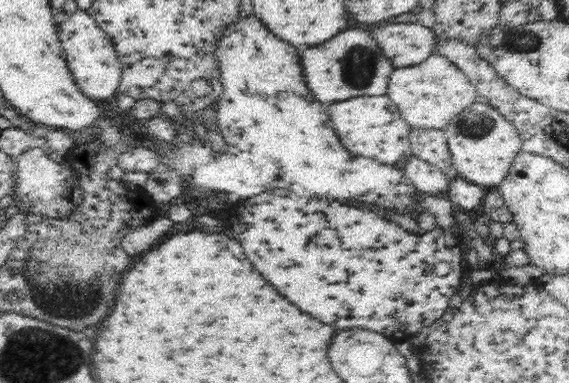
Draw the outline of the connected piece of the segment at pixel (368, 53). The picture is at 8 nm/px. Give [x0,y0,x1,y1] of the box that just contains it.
[301,29,393,103]

